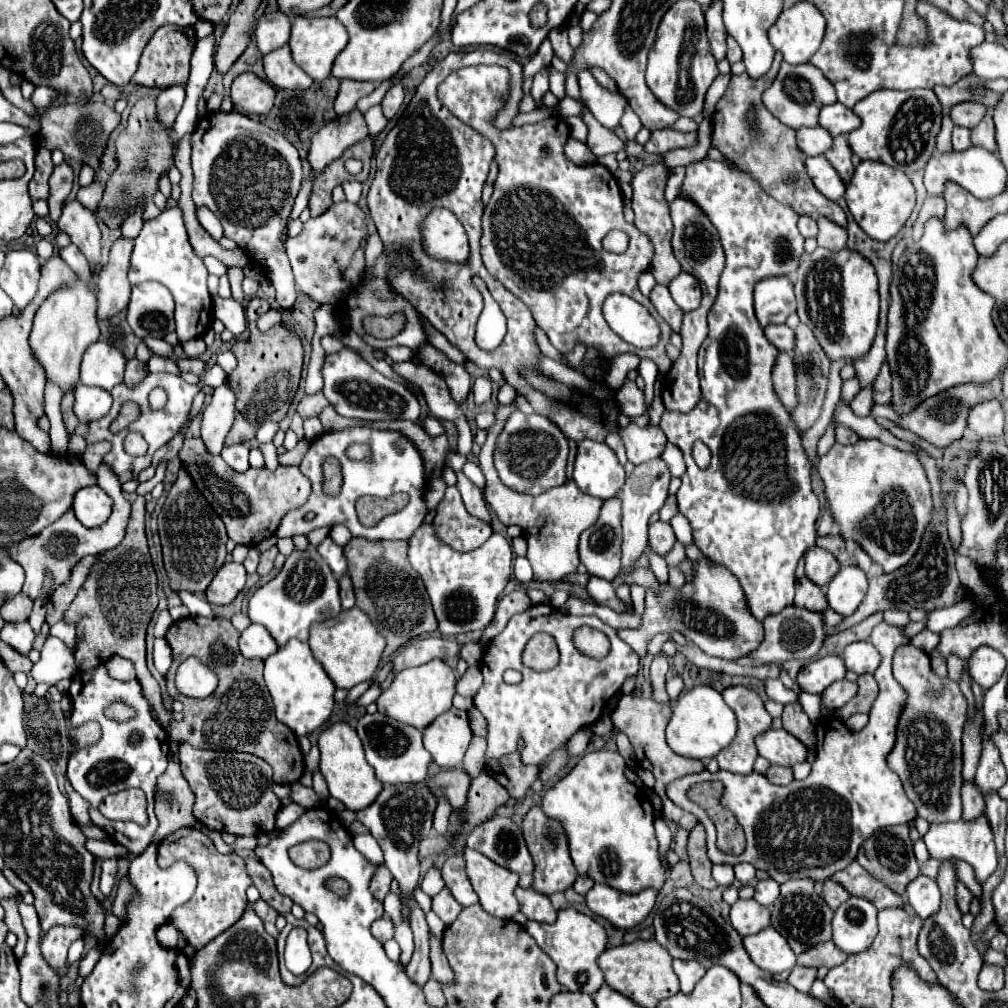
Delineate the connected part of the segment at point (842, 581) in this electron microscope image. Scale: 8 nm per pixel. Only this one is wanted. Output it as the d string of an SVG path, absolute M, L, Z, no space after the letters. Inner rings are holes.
M841 568L827 584L829 606L841 614L851 616L867 594L867 576L861 568Z

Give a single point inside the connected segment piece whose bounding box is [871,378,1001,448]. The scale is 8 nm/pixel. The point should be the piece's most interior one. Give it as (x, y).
(942, 419)

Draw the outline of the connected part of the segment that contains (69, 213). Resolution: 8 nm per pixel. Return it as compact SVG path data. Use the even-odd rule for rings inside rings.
M77 200L65 202L63 214L57 220L57 228L71 238L71 242L85 254L91 266L101 262L101 230L93 210L85 208Z

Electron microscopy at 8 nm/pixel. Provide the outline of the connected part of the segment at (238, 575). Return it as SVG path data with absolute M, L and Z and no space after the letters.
M233 560L225 562L205 592L209 604L215 604L215 606L231 604L235 596L241 592L241 588L245 586L245 578L247 578L247 572L243 564L237 564Z

